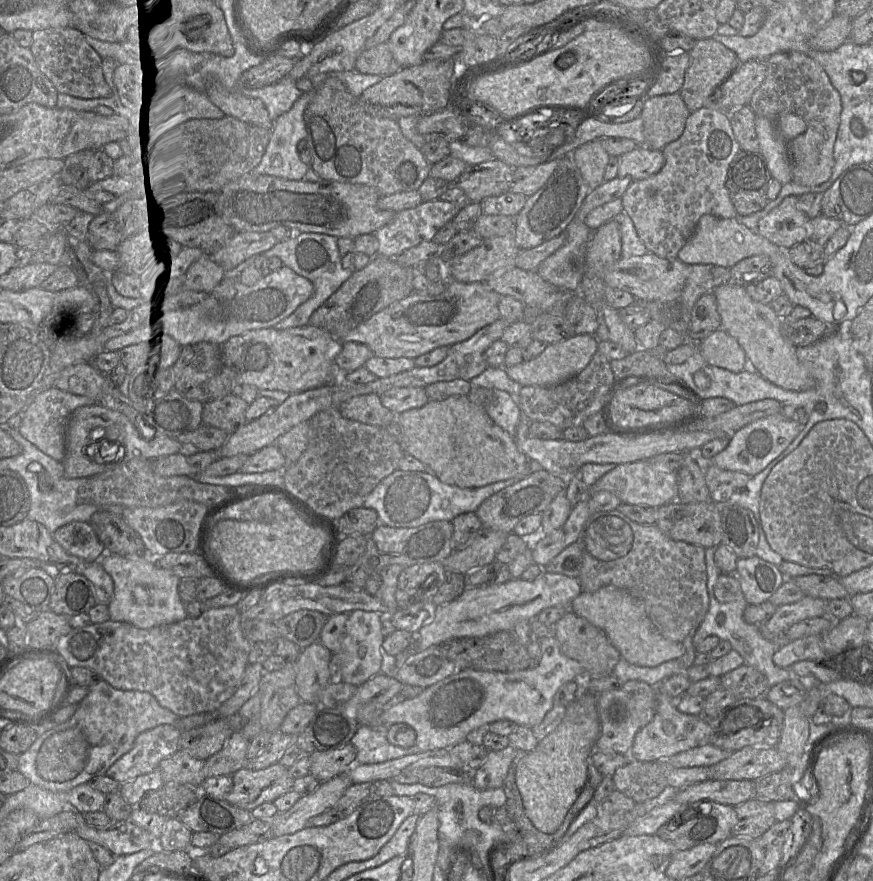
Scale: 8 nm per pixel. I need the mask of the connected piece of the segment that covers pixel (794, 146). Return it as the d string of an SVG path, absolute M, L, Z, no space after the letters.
M798 51L782 52L766 60L767 73L748 106L756 116L776 121L780 114L793 113L806 122L806 131L788 143L792 181L802 186L817 186L831 177L835 164L833 149L840 126L842 102L839 92L814 59Z

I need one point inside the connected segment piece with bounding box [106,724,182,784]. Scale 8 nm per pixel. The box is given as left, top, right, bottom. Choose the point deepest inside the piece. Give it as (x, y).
(151, 747)

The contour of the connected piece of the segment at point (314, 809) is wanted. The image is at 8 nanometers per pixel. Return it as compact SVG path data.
M348 773L321 782L314 792L304 794L289 810L271 819L272 835L283 836L304 829L315 816L333 808L351 784Z

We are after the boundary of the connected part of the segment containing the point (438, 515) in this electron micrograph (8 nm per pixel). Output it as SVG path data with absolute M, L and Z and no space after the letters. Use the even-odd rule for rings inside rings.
M396 470L380 481L364 501L364 507L374 509L380 524L390 527L417 527L437 520L452 521L456 516L476 512L490 496L525 477L514 477L478 488L461 488L442 482L429 471Z

